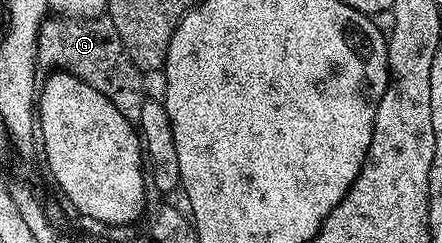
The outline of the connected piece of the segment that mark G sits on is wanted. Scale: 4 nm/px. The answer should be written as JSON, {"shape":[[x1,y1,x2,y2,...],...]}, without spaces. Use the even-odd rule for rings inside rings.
{"shape":[[109,16,89,19,78,17,48,17,38,28,37,61,35,68,42,73,66,71,84,81,101,96,108,97,124,118,137,122,146,97,143,74,124,49,123,42]]}

